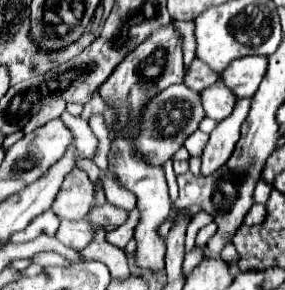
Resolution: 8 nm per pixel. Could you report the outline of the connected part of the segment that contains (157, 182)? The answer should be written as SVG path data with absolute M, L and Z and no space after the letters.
M174 24L162 26L156 30L146 42L138 46L132 54L128 54L116 68L114 74L98 88L98 94L106 102L106 106L114 108L116 120L112 126L112 144L110 144L110 156L108 156L108 170L114 176L114 180L134 192L136 196L136 208L140 210L140 220L134 228L134 240L136 240L136 264L144 270L160 272L164 268L166 258L166 240L158 234L158 228L166 222L172 210L172 202L168 196L168 186L164 178L162 166L150 166L148 162L142 162L142 156L134 146L134 140L140 134L140 118L144 108L148 106L150 98L154 94L160 94L172 84L180 84L184 74L182 66L182 40L180 34L174 30Z

